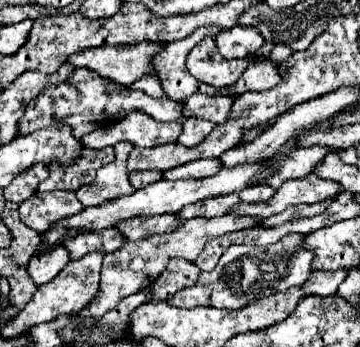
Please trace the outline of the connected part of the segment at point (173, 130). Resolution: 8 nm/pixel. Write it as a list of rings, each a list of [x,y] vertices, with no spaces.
[[[132,112],[124,120],[86,134],[82,144],[86,148],[106,148],[118,142],[130,142],[132,146],[160,146],[176,142],[180,134],[180,122],[156,122],[144,112]]]

